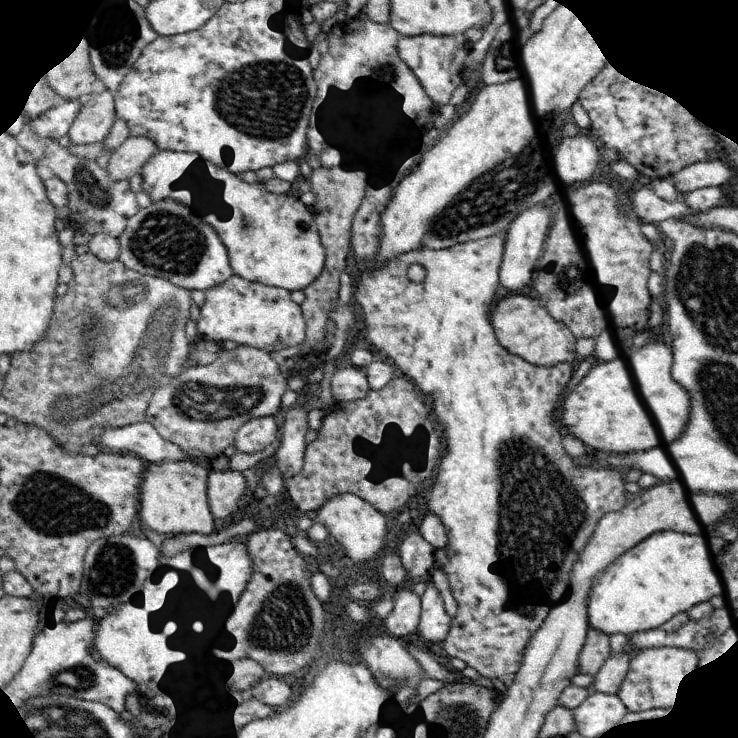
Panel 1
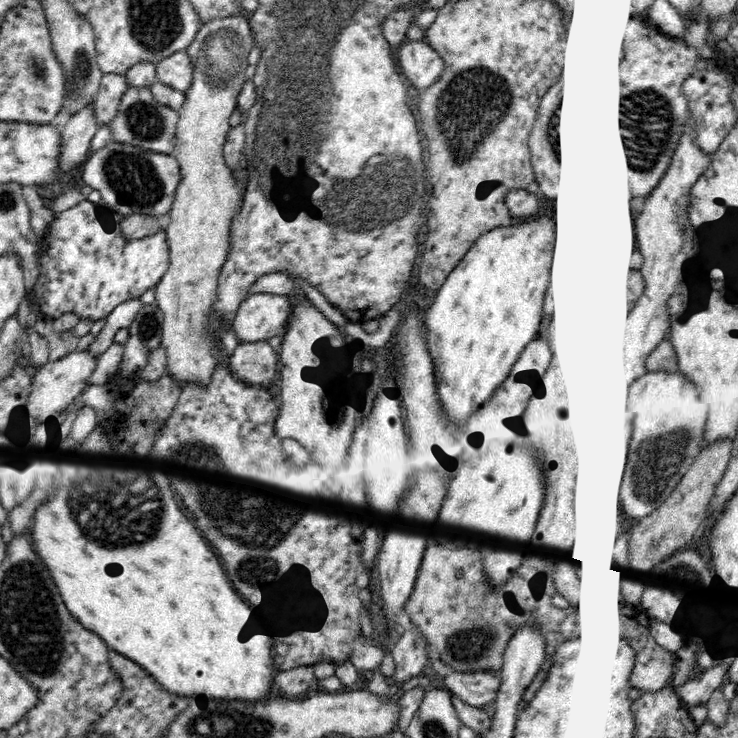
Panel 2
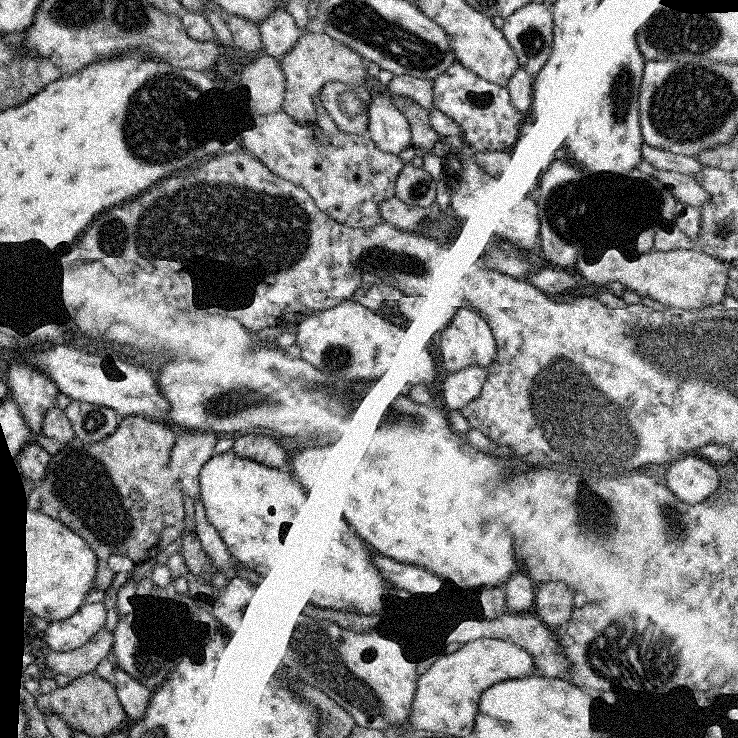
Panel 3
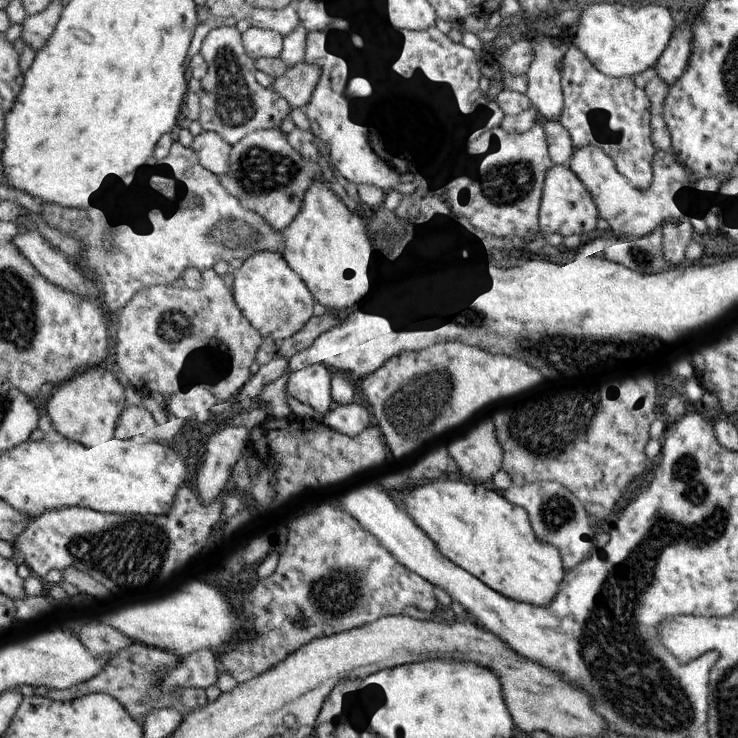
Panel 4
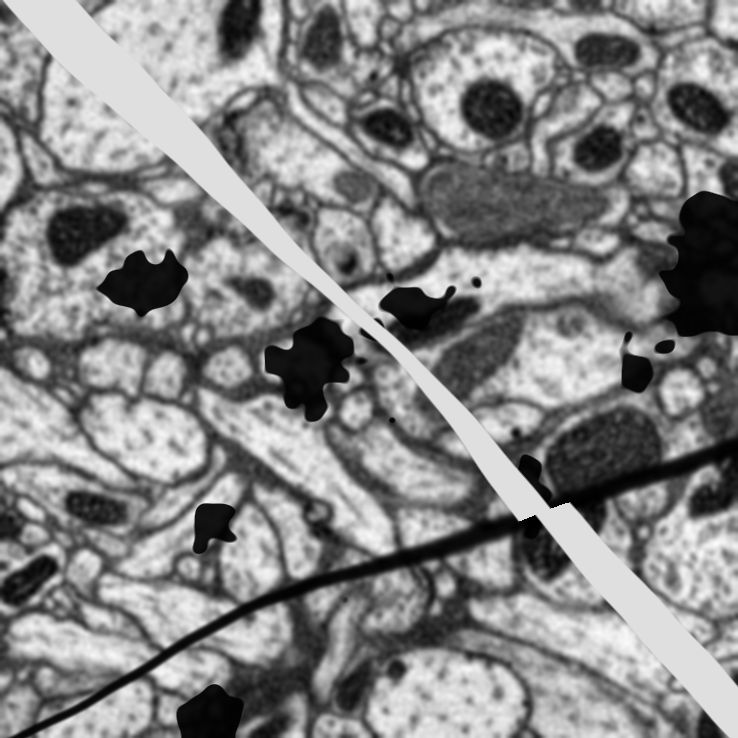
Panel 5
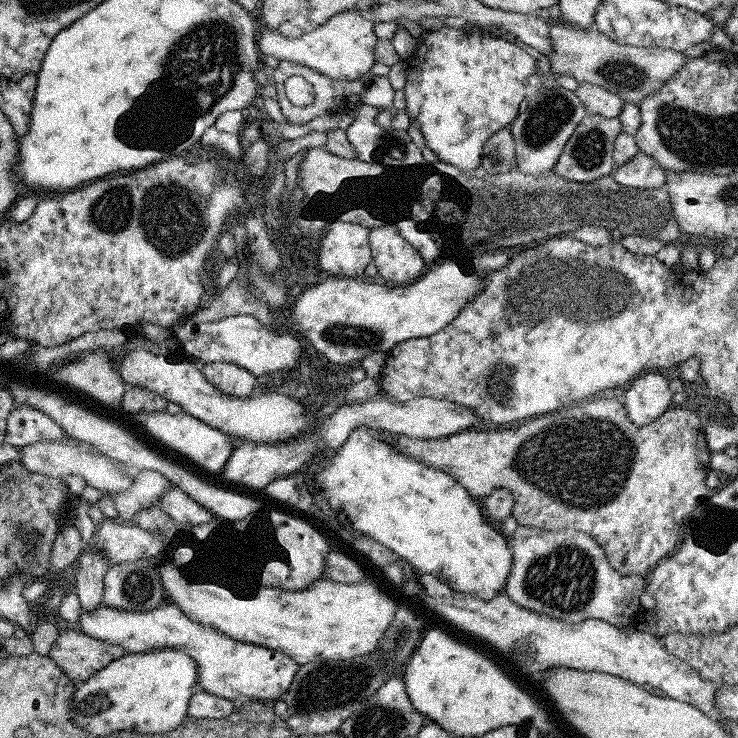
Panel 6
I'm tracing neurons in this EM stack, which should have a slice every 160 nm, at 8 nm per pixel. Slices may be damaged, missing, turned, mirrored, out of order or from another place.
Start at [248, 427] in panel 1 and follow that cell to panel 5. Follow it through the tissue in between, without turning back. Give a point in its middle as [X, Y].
[232, 366]

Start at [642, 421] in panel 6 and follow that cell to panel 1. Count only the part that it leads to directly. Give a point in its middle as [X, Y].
[576, 159]

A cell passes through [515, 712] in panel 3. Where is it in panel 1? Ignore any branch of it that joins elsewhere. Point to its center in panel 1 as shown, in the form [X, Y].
[647, 586]

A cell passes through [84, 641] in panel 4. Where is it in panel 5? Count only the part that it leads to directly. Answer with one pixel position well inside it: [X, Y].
[101, 620]

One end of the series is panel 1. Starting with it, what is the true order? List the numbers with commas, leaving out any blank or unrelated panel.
1, 4, 5, 6, 2, 3

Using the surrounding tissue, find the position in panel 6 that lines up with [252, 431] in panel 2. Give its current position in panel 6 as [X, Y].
[291, 243]

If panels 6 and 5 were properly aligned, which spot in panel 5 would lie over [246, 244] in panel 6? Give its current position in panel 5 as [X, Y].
[247, 248]

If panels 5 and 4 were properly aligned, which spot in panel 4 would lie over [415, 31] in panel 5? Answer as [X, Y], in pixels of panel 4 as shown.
[323, 74]

